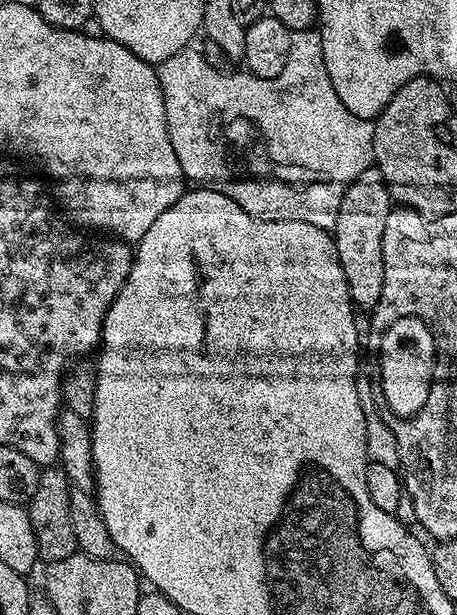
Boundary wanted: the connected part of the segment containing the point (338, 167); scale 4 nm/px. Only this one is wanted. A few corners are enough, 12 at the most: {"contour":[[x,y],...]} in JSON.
{"contour":[[319,30],[278,77],[156,76],[185,180],[331,232],[373,166]]}

